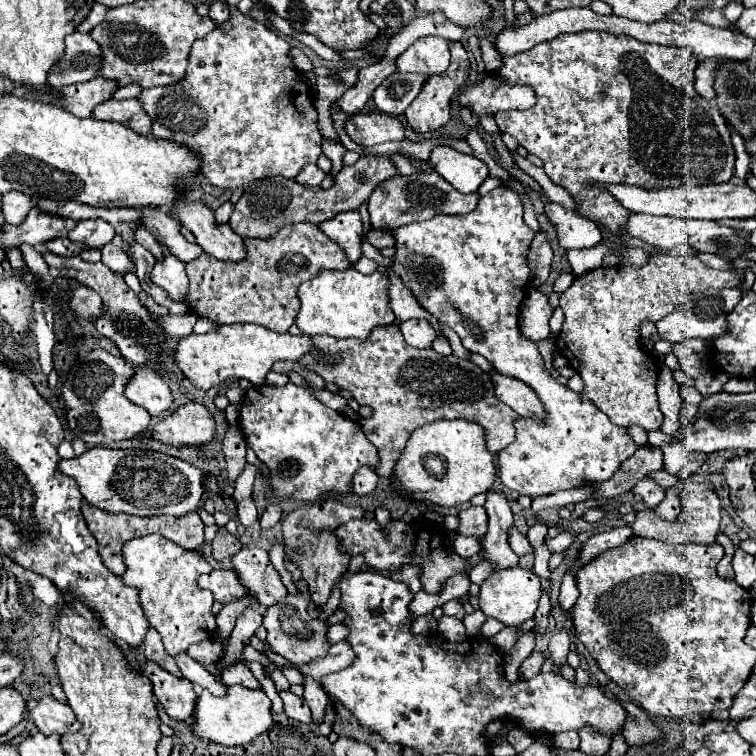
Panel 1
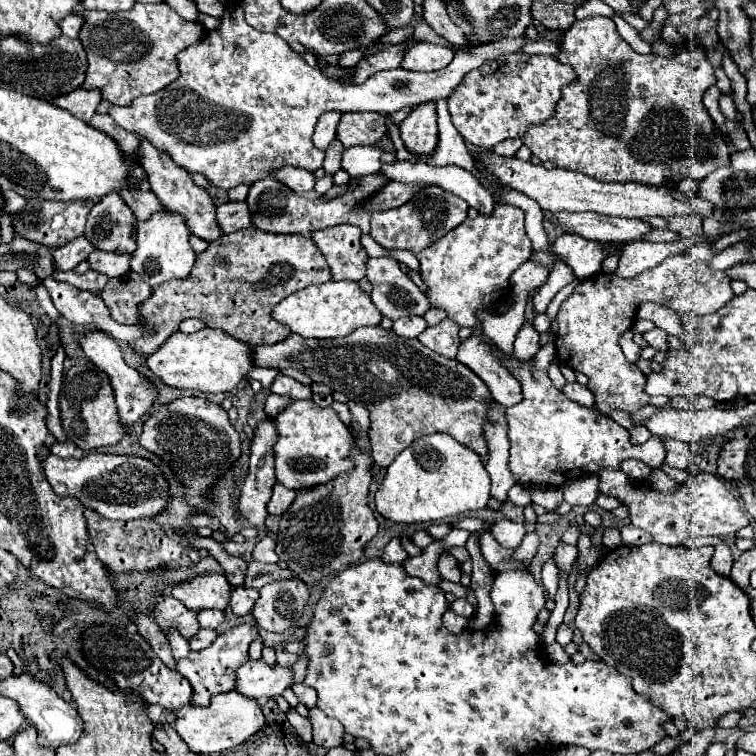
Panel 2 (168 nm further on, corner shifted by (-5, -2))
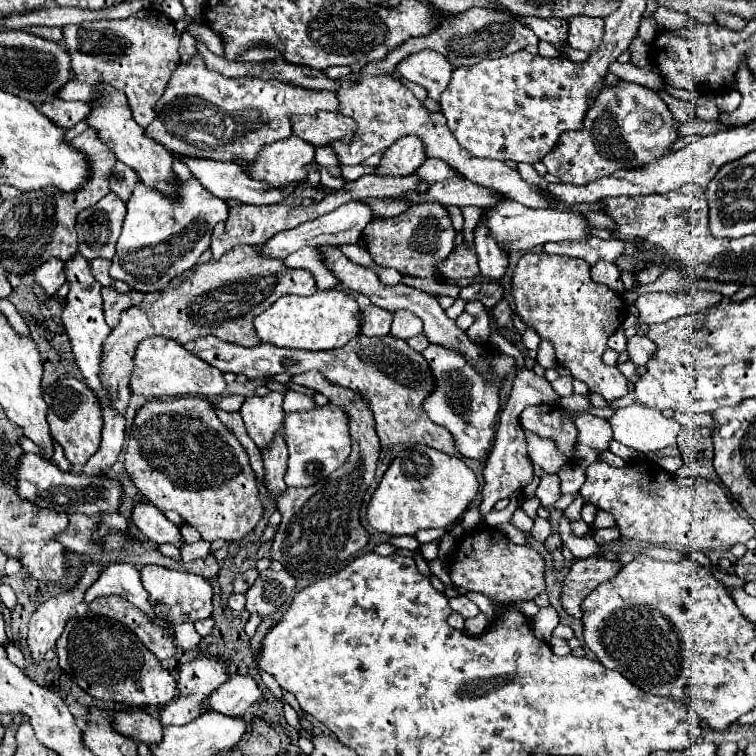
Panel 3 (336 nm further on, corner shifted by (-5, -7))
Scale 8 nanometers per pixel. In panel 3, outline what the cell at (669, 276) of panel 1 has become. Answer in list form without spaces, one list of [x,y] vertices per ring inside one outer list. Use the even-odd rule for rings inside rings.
[[[527,252],[515,266],[513,298],[517,314],[525,324],[531,324],[541,338],[551,340],[557,362],[565,366],[573,378],[589,386],[589,394],[601,394],[613,402],[629,392],[627,378],[617,366],[603,362],[609,336],[621,328],[627,318],[627,304],[621,294],[605,284],[597,284],[589,276],[589,264],[579,258],[551,256],[545,252]]]

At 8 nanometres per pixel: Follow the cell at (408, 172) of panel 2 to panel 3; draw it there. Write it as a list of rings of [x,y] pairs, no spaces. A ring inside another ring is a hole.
[[[477,224],[473,230],[473,236],[475,236],[475,248],[477,248],[481,274],[487,278],[501,278],[507,270],[505,252],[497,248],[497,240],[493,240],[489,232],[485,232],[485,224]]]

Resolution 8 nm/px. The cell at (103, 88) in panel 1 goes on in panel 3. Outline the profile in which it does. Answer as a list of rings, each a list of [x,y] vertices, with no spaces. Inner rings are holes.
[[[55,98],[53,102],[41,104],[39,110],[49,116],[57,126],[61,128],[73,128],[77,122],[85,120],[91,112],[91,104],[89,102],[65,102],[61,98]]]

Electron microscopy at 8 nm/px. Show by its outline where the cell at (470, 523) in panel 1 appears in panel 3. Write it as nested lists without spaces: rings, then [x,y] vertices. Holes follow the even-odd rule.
[[[484,526],[483,530],[471,530],[469,536],[457,544],[453,551],[454,563],[450,566],[449,576],[453,584],[463,590],[475,590],[491,600],[533,600],[543,588],[543,558],[529,546],[519,546],[509,542],[499,530]]]

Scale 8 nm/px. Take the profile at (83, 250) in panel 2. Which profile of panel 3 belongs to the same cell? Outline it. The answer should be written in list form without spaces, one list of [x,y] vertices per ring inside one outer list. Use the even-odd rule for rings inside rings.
[[[47,260],[37,268],[35,280],[45,288],[47,296],[57,292],[65,284],[65,260]]]

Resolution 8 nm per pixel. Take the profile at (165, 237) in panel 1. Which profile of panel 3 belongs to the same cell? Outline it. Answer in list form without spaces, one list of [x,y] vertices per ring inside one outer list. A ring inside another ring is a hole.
[[[117,162],[113,168],[113,174],[109,178],[109,188],[111,188],[111,192],[115,192],[125,202],[133,194],[133,188],[137,182],[139,182],[139,176],[135,174],[135,170]]]

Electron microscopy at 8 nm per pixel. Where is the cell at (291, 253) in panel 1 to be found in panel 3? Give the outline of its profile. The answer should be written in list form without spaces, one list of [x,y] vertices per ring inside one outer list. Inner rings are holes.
[[[241,246],[241,248],[225,252],[225,256],[221,256],[219,260],[211,258],[209,262],[197,264],[189,272],[183,272],[181,276],[171,280],[161,292],[145,294],[141,304],[131,306],[121,314],[119,326],[113,328],[113,332],[105,340],[103,360],[101,360],[101,380],[111,390],[111,398],[113,398],[117,412],[125,412],[127,402],[131,398],[129,376],[133,372],[133,352],[141,340],[147,340],[153,336],[167,336],[171,340],[185,344],[199,336],[213,334],[225,342],[239,344],[245,348],[257,346],[261,342],[257,340],[257,332],[253,332],[255,316],[259,316],[263,310],[267,310],[281,296],[287,296],[287,294],[311,296],[317,292],[317,284],[315,284],[313,276],[309,276],[309,272],[301,272],[301,268],[293,268],[293,270],[285,268],[283,260],[269,260],[267,256],[261,256],[261,252],[257,252],[257,248],[259,246]]]

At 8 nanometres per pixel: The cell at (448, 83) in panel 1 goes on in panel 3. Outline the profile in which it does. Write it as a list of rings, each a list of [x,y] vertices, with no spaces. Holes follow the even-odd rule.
[[[403,136],[393,146],[389,146],[377,164],[377,174],[389,174],[389,176],[409,176],[413,174],[423,162],[425,156],[425,144],[421,144],[419,136]]]

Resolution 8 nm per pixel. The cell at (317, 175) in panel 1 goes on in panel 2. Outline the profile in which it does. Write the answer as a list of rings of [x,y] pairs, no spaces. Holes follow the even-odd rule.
[[[281,167],[277,171],[273,171],[269,177],[277,179],[279,183],[287,185],[291,191],[303,195],[309,193],[315,185],[315,177],[311,171],[301,171],[299,167]]]

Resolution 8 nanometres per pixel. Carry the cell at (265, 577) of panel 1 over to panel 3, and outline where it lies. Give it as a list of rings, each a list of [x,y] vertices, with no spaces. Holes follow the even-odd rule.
[[[139,504],[133,508],[133,522],[135,526],[153,542],[157,544],[173,544],[183,548],[187,542],[181,536],[179,526],[169,522],[161,510],[151,504]]]

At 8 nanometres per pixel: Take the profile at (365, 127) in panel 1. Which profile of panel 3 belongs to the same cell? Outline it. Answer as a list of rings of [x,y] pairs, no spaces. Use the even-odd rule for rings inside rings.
[[[319,112],[315,118],[293,116],[291,120],[293,134],[313,146],[329,146],[333,140],[345,140],[345,144],[349,144],[349,140],[353,140],[353,132],[357,132],[357,124],[339,112]]]

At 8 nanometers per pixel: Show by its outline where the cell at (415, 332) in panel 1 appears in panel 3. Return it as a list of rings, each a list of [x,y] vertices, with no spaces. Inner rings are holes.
[[[407,310],[393,312],[391,336],[409,340],[409,338],[413,338],[413,336],[417,336],[421,332],[423,332],[423,324],[421,324],[421,318],[419,316],[415,316],[413,312],[407,312]]]

